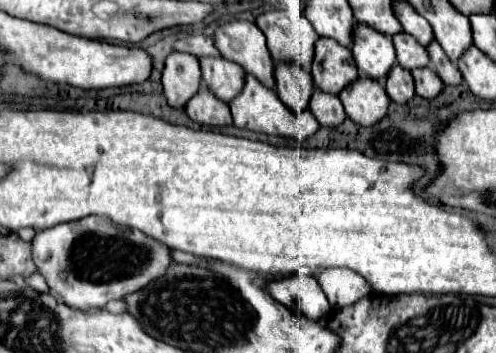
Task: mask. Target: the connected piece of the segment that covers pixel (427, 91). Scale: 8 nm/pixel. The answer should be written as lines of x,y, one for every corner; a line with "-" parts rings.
431,66
415,68
415,70
411,70
411,74
413,74
413,78
415,78
415,92
417,92
421,98
425,98
425,100
437,98
437,96
443,92
443,88
445,88
445,84
443,84
441,78
437,76
437,72
433,72

